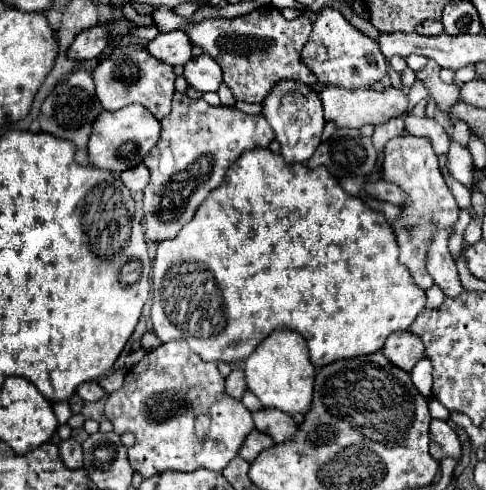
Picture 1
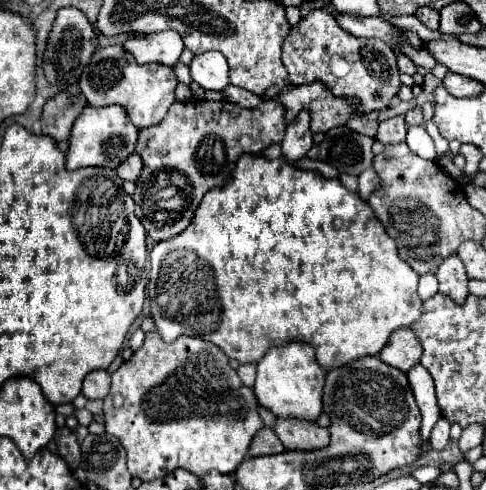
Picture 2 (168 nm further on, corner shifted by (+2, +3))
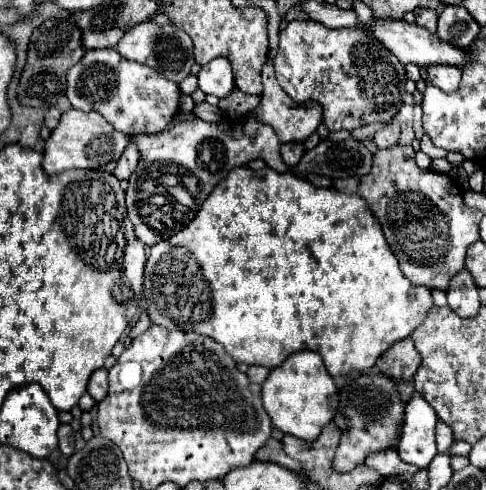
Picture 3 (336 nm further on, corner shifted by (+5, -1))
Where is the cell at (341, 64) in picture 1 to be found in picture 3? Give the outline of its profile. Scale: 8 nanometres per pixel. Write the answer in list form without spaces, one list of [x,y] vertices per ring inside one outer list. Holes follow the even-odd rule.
[[[294,20],[280,32],[274,68],[278,84],[294,102],[318,102],[324,108],[328,130],[356,130],[364,124],[388,122],[406,96],[404,64],[360,28],[330,30],[314,20]]]

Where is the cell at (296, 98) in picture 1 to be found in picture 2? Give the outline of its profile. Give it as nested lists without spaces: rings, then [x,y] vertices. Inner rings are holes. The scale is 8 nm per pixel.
[[[303,110],[299,112],[299,116],[295,116],[293,122],[287,124],[287,132],[281,142],[283,156],[291,162],[297,162],[305,158],[311,146],[313,146],[313,132],[311,132],[311,122],[309,122],[309,112]]]

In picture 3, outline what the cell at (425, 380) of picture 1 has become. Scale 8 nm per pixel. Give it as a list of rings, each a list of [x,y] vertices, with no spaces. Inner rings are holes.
[[[414,392],[412,400],[406,406],[406,418],[402,428],[402,438],[398,444],[398,454],[404,462],[414,464],[416,468],[428,468],[434,456],[438,454],[434,442],[436,412],[432,406]]]

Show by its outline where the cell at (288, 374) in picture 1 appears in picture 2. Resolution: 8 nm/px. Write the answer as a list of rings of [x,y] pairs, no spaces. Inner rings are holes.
[[[291,342],[279,348],[269,348],[267,354],[263,356],[263,360],[259,360],[257,364],[257,380],[253,386],[253,392],[259,400],[261,406],[269,408],[275,416],[295,416],[299,420],[315,420],[321,414],[321,398],[323,398],[323,384],[325,384],[325,372],[323,368],[317,364],[315,360],[315,350],[305,344],[305,342]]]

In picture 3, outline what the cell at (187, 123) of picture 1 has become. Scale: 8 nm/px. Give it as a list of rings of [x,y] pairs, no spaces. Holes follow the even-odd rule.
[[[252,114],[242,120],[224,118],[222,124],[210,124],[198,118],[176,124],[160,134],[140,134],[132,140],[138,144],[140,162],[136,172],[128,178],[126,206],[134,232],[146,246],[168,240],[192,222],[202,202],[232,168],[262,158],[276,172],[290,170],[280,158],[280,140],[276,132],[268,128],[268,124],[260,124]]]

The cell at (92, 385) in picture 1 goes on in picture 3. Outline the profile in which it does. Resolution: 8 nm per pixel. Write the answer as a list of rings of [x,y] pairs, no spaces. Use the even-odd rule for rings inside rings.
[[[100,368],[96,370],[92,376],[90,376],[90,382],[88,382],[88,394],[92,394],[92,398],[96,402],[100,402],[108,392],[108,370],[106,368]]]

